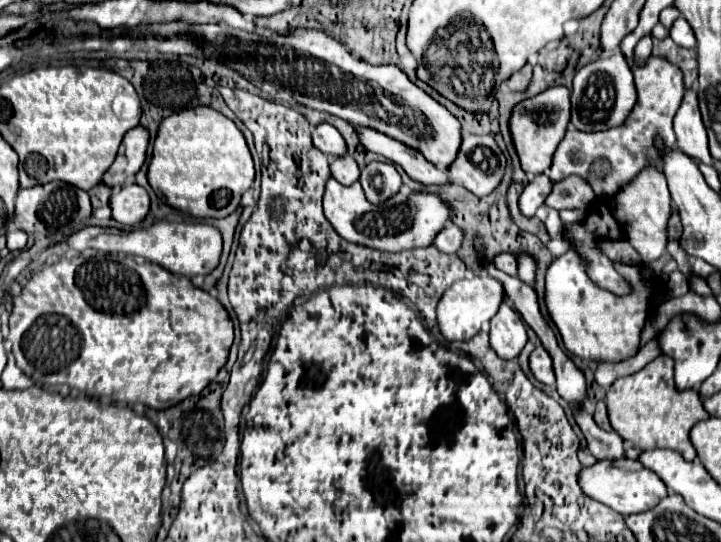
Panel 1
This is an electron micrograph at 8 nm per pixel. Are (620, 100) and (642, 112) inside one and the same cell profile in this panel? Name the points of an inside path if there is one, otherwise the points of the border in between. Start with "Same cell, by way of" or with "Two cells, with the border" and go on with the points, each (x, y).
Two cells, with the border (572, 127), (583, 131), (604, 131), (624, 123), (624, 120), (630, 115), (632, 108), (637, 102), (637, 90), (631, 65)

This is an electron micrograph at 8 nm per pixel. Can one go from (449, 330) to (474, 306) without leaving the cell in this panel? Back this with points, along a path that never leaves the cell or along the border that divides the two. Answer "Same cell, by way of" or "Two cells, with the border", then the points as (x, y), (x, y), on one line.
Same cell, by way of (462, 322)

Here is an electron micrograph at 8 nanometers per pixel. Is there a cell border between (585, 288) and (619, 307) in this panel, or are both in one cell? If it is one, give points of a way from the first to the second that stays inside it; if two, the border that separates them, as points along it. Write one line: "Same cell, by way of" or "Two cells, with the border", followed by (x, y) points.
Same cell, by way of (588, 292)

